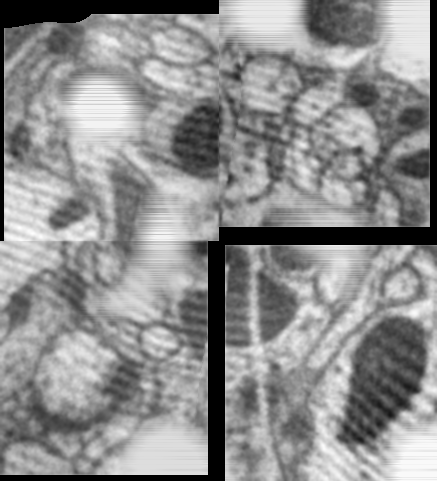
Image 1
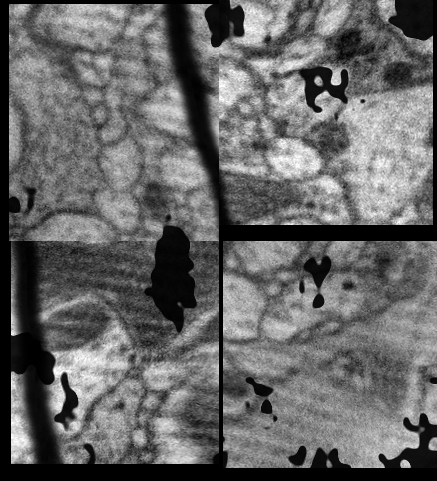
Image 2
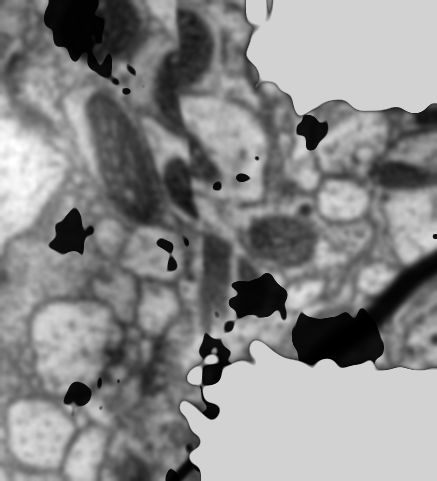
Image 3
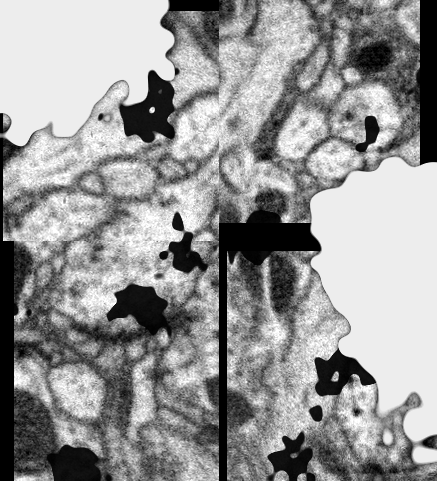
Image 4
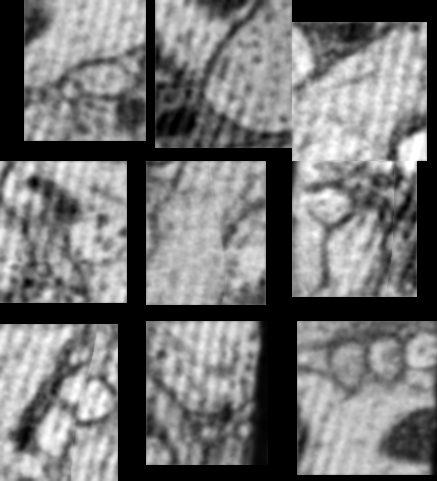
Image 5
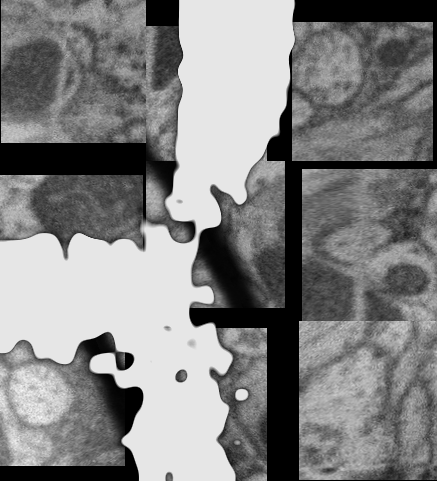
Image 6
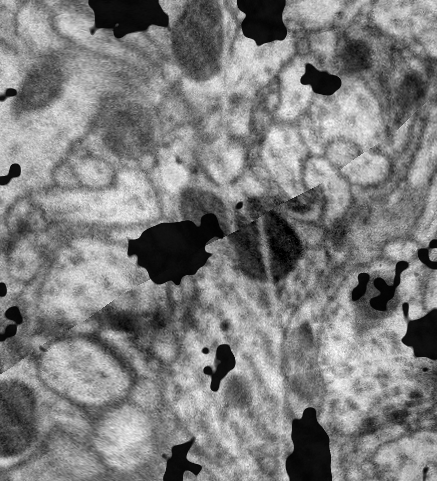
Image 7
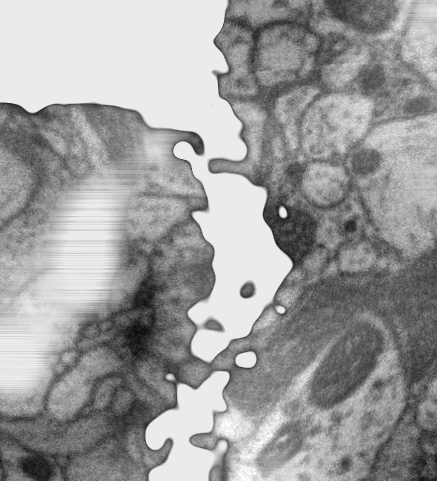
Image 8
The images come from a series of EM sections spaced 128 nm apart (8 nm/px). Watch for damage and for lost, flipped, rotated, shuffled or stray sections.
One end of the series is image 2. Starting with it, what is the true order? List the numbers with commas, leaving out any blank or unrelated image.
2, 8, 3, 1, 7, 6, 4, 5

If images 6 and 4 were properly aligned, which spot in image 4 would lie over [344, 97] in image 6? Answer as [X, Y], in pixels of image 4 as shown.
[392, 138]

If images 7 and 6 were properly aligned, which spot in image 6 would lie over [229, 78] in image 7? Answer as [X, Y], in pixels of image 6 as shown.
[59, 125]

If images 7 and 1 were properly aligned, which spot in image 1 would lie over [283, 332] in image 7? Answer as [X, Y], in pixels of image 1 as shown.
[272, 389]

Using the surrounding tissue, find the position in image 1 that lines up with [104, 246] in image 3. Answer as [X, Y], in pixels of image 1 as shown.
[109, 287]

